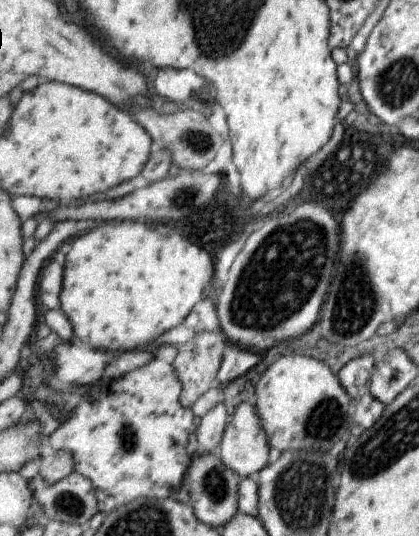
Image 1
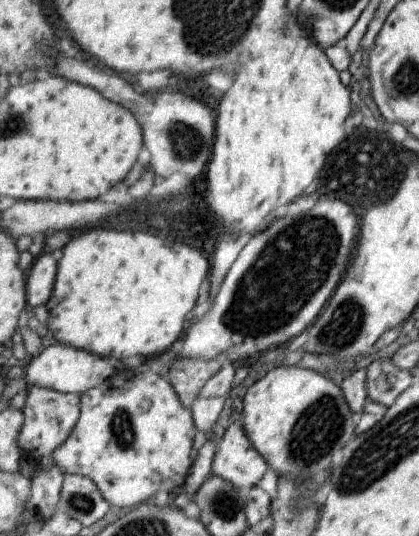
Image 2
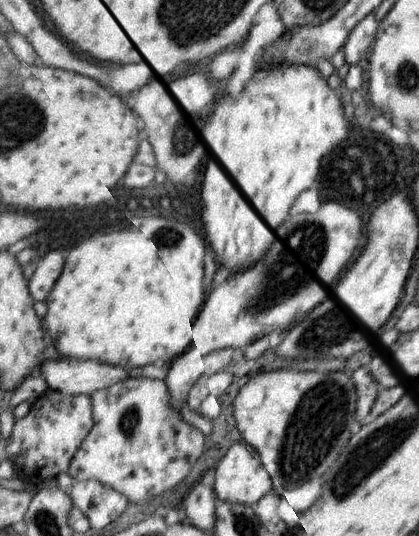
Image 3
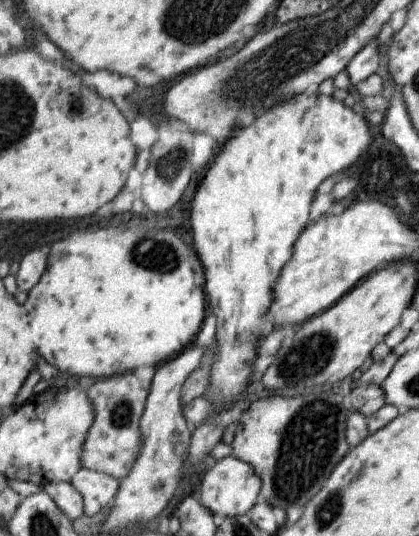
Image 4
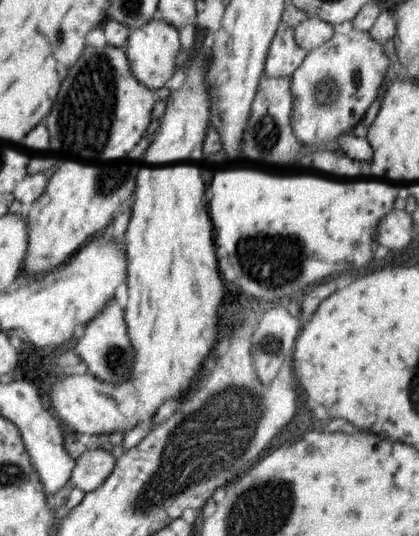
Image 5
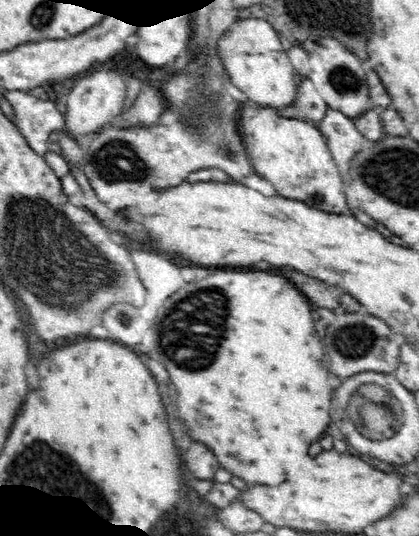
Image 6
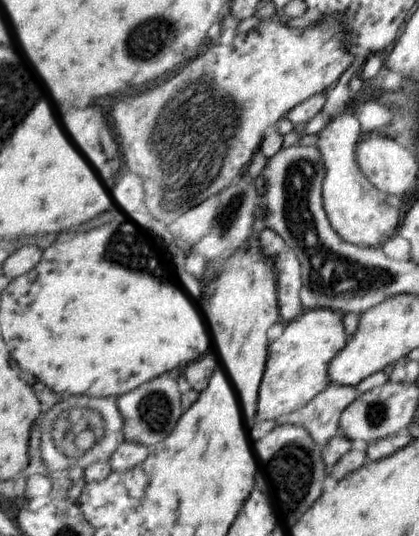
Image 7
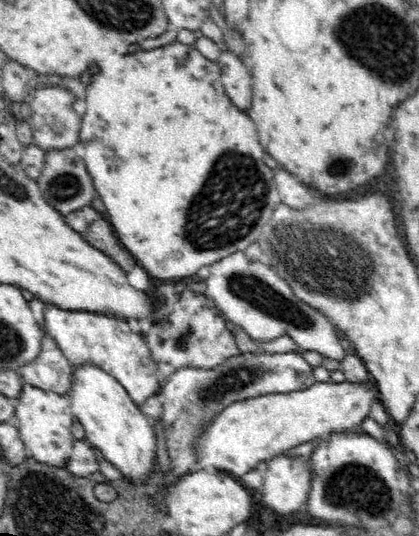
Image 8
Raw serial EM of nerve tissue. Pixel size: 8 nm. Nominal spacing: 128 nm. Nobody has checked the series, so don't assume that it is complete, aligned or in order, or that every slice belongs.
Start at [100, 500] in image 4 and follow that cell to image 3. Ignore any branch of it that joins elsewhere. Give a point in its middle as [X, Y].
[104, 506]

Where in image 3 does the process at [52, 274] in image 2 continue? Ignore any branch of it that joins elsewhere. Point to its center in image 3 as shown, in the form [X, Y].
[43, 281]

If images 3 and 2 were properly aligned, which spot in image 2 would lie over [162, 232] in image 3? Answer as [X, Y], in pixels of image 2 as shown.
[152, 249]

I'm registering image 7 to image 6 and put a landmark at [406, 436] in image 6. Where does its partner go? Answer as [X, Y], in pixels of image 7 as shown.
[54, 462]

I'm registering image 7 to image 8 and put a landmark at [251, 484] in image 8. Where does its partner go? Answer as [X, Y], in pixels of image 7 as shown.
[409, 211]

